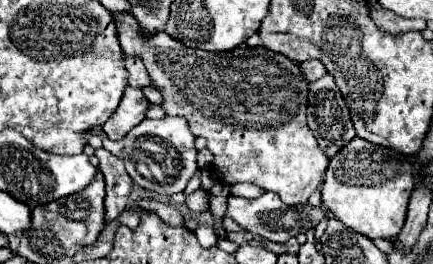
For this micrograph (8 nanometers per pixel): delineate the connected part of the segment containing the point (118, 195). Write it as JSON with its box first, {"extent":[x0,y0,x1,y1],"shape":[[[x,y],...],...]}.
{"extent":[96,148,132,222],"shape":[[[104,148],[96,150],[96,158],[100,162],[98,168],[102,170],[106,178],[106,202],[104,202],[106,222],[112,222],[118,218],[120,212],[124,212],[132,184],[130,184],[128,172],[124,170],[124,164],[116,156],[112,156],[108,150]]]}

